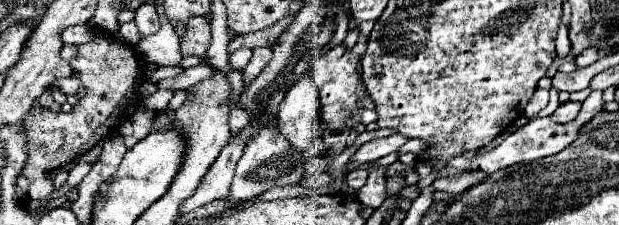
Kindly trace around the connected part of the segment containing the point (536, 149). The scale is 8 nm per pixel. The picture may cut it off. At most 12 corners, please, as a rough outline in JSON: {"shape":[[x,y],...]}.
{"shape":[[592,92],[574,122],[534,118],[470,170],[492,174],[564,150],[602,110]]}

